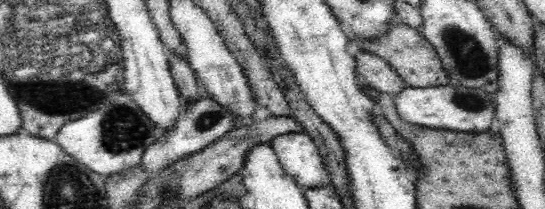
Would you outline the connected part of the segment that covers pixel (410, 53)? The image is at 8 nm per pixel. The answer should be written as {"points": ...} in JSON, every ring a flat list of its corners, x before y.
{"points":[[393,24,392,31,381,40,362,40,355,38,354,43,361,48,369,50,369,53,376,53,383,57,389,65,396,69,397,74,403,78,406,86,419,86,421,88,453,86,453,78,449,71,444,68,443,62,433,47,432,42,423,37,419,29,409,27,405,24]]}

